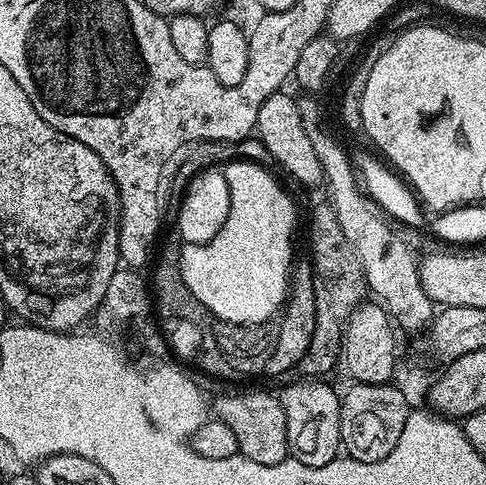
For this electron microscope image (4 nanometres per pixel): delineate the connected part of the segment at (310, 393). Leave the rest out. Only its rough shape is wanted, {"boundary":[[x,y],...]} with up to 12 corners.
{"boundary":[[323,380],[281,393],[290,457],[306,466],[340,453],[339,404]]}

